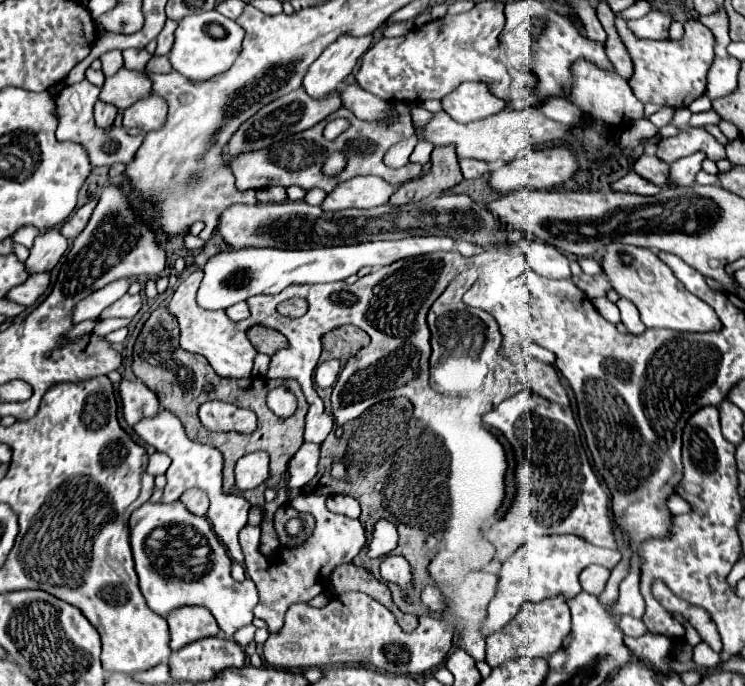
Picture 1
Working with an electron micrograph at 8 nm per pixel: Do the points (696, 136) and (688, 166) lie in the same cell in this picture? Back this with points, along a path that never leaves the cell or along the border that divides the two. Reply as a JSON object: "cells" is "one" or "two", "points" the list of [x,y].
{"cells":"two","points":[[670,164],[673,164],[675,161],[678,161],[683,157],[688,157],[693,153],[699,152],[700,150],[703,150],[706,153],[706,158]]}

